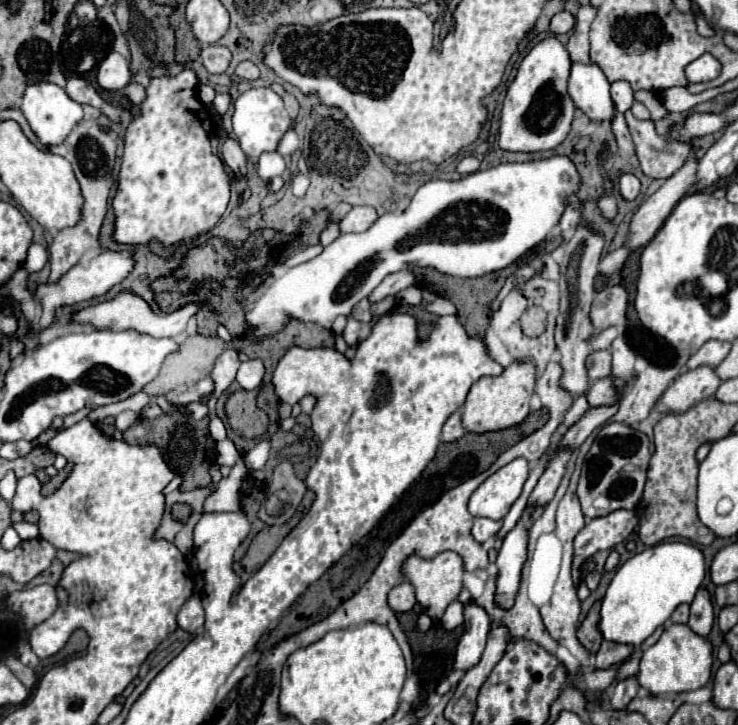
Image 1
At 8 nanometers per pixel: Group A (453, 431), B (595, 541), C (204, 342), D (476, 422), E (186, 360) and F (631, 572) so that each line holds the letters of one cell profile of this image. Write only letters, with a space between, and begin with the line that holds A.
A
B
C E
D
F

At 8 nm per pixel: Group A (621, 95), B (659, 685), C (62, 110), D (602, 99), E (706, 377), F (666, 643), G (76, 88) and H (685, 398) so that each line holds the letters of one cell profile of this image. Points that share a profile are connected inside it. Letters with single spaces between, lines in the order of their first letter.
A
B F
C
D
E H
G

